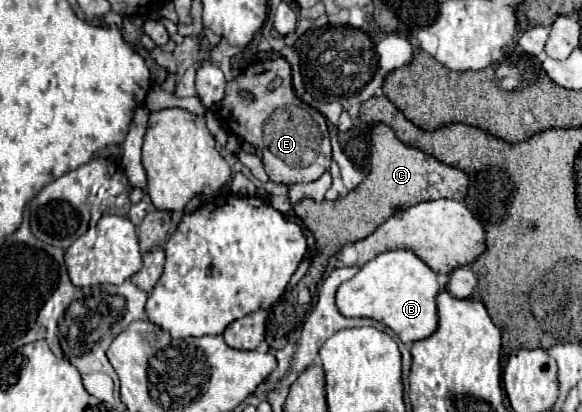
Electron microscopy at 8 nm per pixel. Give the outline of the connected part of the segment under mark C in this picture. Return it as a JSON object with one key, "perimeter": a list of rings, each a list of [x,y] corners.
{"perimeter":[[[375,123],[371,129],[371,173],[367,179],[341,199],[321,203],[313,199],[301,199],[293,211],[315,235],[319,259],[329,259],[343,245],[371,235],[385,219],[403,207],[441,197],[463,201],[467,195],[467,185],[469,177],[461,169],[439,163],[435,157],[401,143],[387,125]]]}

